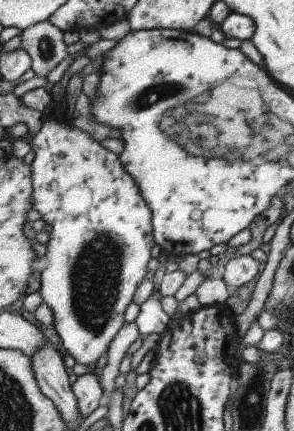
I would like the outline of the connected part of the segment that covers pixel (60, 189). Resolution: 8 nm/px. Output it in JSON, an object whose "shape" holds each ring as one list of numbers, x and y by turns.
{"shape":[[62,108,55,111,46,110,46,112,44,111,44,116,45,121,43,121,41,130,30,136,31,149,35,151,34,160,30,165,33,185,33,209,39,211,42,214,42,220,52,227,50,240,46,243,48,248,45,256,48,259,48,268,42,271,39,291,43,303,48,305,53,311,54,329,56,329,58,337,62,339,66,351,76,359,76,363,84,363,84,365,96,364,98,358,107,353,111,341,125,324,124,311,126,311,129,304,133,301,132,297,134,297,136,286,144,279,148,272,148,261,151,259,150,251,152,251,152,247,155,244,151,224,151,209,144,201,140,193,140,188,136,185,132,176,124,171,124,164,120,162,118,154,106,150,100,142,92,140,90,134,86,134,86,132,76,128,76,126,72,125,73,128,66,128,63,124,66,118,66,112,64,113]]}

